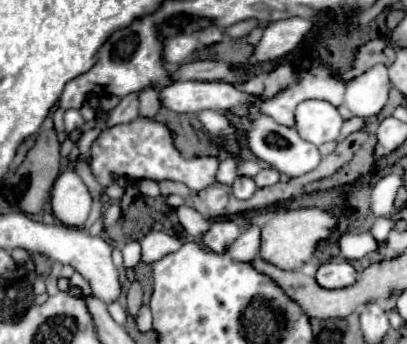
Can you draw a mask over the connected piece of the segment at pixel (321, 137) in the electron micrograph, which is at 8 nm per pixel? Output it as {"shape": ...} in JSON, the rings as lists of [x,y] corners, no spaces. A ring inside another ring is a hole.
{"shape":[[[307,99],[297,105],[295,129],[305,141],[313,145],[335,141],[341,133],[341,127],[343,119],[331,103],[319,99]]]}

